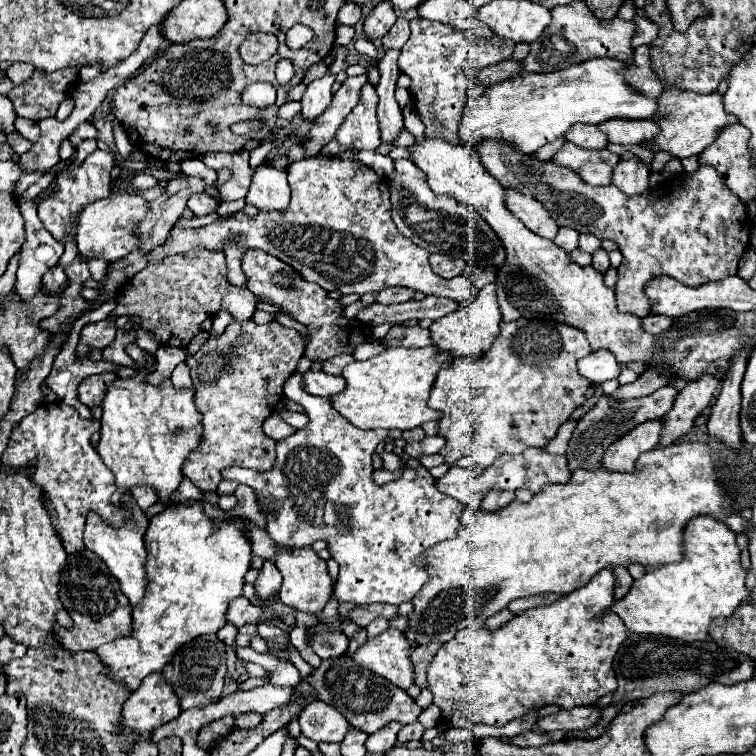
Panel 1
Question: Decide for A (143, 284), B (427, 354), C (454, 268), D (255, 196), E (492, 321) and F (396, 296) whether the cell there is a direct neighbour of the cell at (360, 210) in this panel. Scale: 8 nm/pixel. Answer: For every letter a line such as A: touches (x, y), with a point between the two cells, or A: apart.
A: touches (189, 251)
B: apart
C: touches (440, 275)
D: touches (289, 197)
E: touches (469, 300)
F: touches (398, 286)

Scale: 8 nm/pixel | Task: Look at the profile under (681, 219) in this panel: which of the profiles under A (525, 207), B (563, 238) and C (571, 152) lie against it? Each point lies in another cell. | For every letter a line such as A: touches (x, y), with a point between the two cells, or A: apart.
A: touches (538, 201)
B: touches (570, 227)
C: touches (578, 174)

